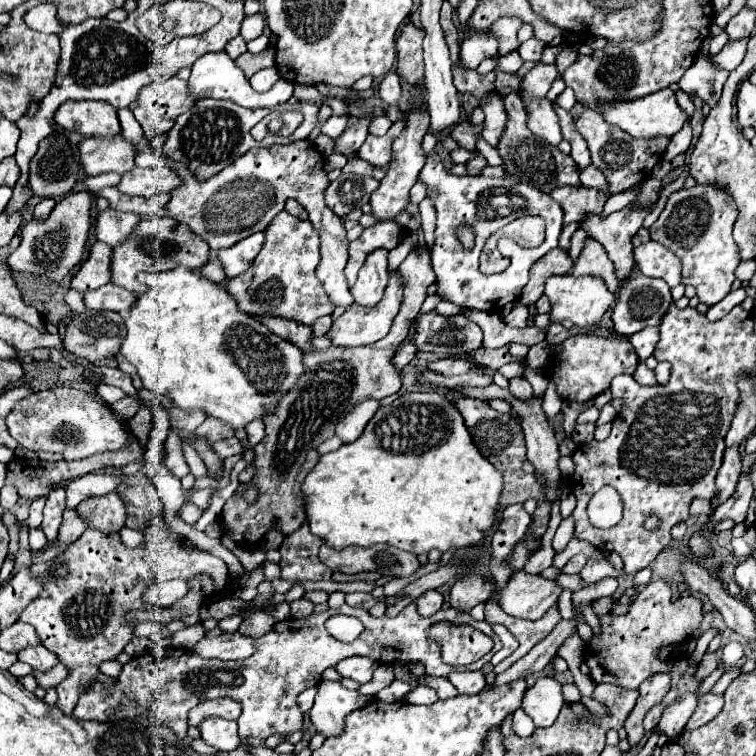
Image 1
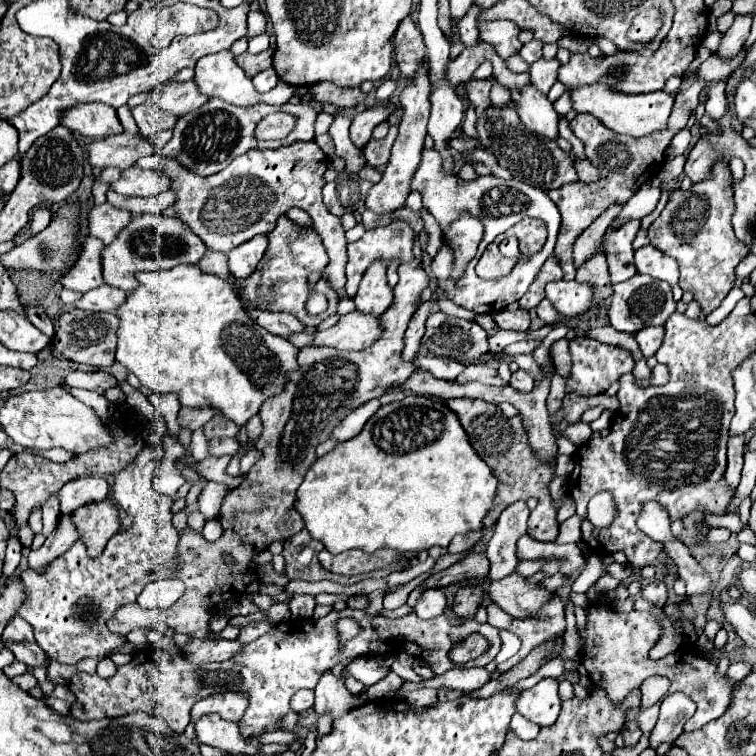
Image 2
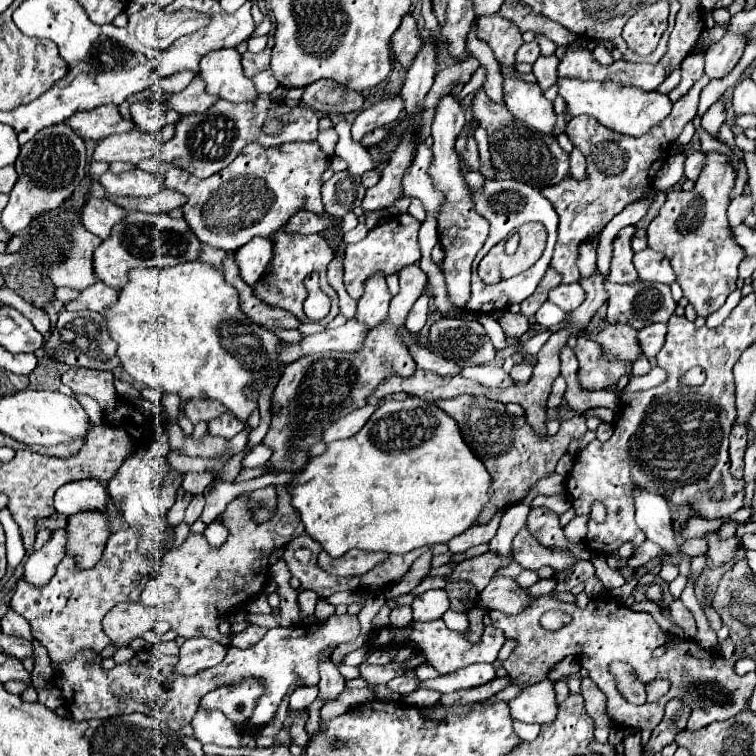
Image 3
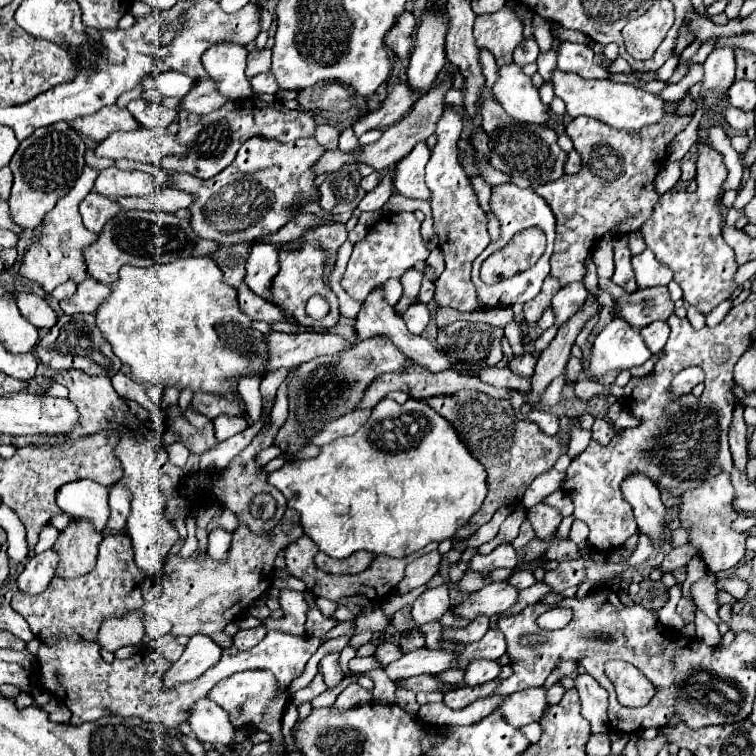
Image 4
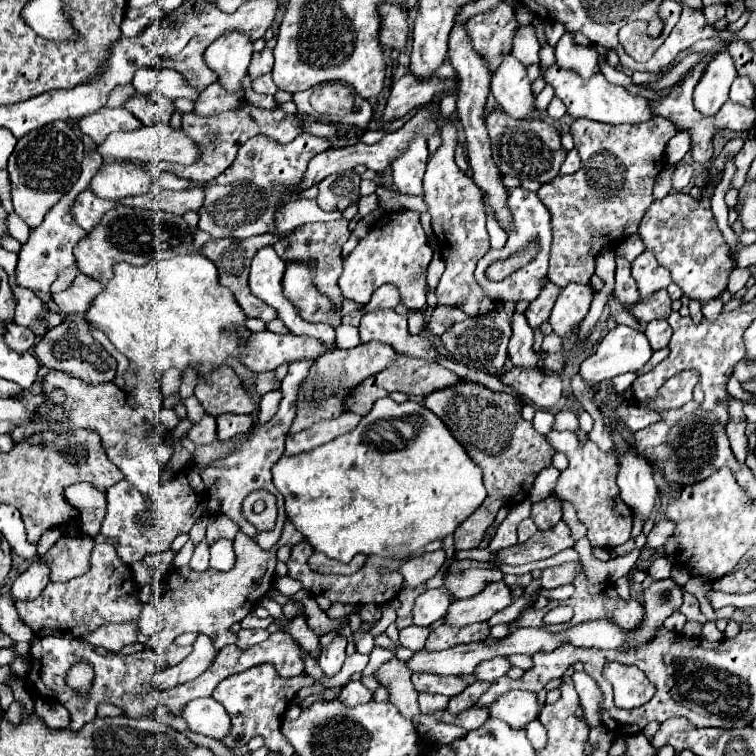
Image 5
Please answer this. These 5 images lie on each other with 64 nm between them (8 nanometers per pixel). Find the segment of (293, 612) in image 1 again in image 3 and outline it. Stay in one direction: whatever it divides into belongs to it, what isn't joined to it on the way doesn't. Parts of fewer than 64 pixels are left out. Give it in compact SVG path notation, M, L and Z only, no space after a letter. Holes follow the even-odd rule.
M304 590L304 592L300 592L300 596L298 596L298 604L300 604L302 618L306 618L306 616L310 616L310 614L314 612L316 602L318 602L318 594L316 594L316 592L312 592L312 590Z

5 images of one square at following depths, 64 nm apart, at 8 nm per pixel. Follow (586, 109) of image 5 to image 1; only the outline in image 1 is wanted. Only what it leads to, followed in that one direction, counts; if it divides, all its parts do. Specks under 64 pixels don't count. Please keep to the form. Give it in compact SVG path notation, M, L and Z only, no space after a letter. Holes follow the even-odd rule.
M664 88L660 92L648 94L640 100L630 102L616 102L616 104L604 104L596 106L596 110L604 116L604 120L624 132L628 132L634 138L652 138L652 136L674 136L686 122L688 116L682 112L682 108L676 102L676 96L670 88Z

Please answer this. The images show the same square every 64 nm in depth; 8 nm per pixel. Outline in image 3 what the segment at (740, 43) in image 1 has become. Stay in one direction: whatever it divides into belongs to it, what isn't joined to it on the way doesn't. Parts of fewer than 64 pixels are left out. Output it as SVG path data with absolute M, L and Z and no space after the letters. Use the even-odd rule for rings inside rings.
M702 76L678 102L674 102L672 112L664 122L660 122L652 132L632 138L624 134L616 134L604 128L598 120L590 116L574 116L566 124L566 134L572 144L586 156L588 178L574 180L564 178L554 186L546 186L540 192L552 202L556 214L560 216L558 224L558 242L554 248L552 268L562 274L562 282L580 280L580 272L576 266L578 248L582 242L590 240L592 234L598 234L616 214L620 214L628 204L642 200L652 190L652 180L660 166L666 160L668 146L680 136L682 128L696 116L700 90L710 82L708 76Z

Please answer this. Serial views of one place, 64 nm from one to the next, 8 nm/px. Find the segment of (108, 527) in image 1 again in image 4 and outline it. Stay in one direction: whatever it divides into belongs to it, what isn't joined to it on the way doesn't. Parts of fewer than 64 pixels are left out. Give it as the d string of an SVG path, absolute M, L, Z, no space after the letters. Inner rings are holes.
M86 520L70 522L54 544L54 550L60 558L56 576L76 578L88 574L96 566L96 552L100 542L102 534L96 532Z

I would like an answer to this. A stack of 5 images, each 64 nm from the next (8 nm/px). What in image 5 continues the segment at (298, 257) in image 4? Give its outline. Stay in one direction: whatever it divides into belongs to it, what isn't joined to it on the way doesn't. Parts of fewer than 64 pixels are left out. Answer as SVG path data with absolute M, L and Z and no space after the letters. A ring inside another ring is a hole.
M304 262L286 264L284 274L284 294L292 300L292 304L298 308L300 316L310 322L326 322L334 328L340 326L340 318L332 316L330 302L312 286L312 268Z

